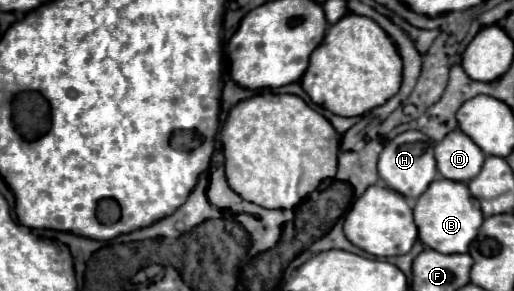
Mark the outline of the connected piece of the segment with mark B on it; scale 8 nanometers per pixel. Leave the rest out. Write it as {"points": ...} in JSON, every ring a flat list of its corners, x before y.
{"points":[[442,178,434,180,430,188,416,200,414,220,418,226,418,236,428,248,442,254,464,254,468,252,470,242,476,238,484,216,480,204,476,198,472,198,466,184]]}

